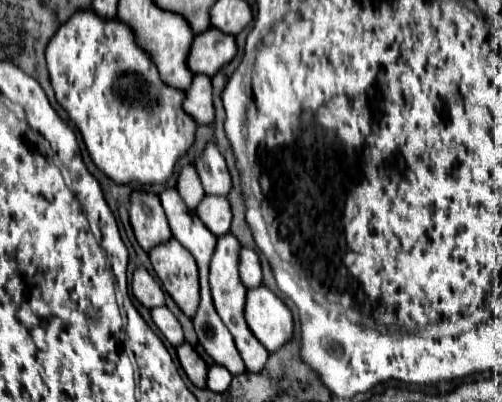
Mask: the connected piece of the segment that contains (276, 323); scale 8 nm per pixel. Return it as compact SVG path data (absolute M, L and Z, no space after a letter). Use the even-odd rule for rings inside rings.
M267 286L247 292L245 320L255 338L269 352L277 352L283 342L293 338L293 312Z

